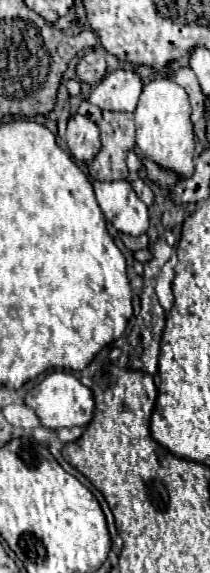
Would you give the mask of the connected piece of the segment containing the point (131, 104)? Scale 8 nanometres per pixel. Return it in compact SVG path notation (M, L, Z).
M116 70L92 88L88 102L102 110L134 112L140 92L142 80L134 70Z

